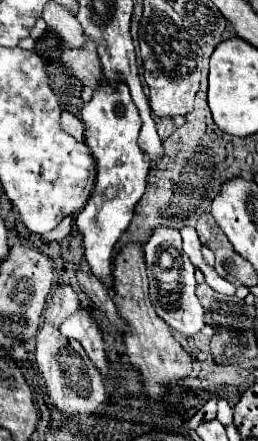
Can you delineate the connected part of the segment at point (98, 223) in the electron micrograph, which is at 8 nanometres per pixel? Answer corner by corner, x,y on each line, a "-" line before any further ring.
103,79
103,83
95,89
91,101
83,105
81,119
85,125
85,143
91,149
91,155
95,157
97,163
97,179
89,201
83,207
83,211
77,215
75,223
83,233
85,259
91,265
91,271
105,285
111,287
113,245
129,227
133,219
133,209
147,189
149,163
147,159
143,159
143,149
137,143
141,131
141,119
129,95
129,87
123,81
117,81
117,85
113,85
107,79

